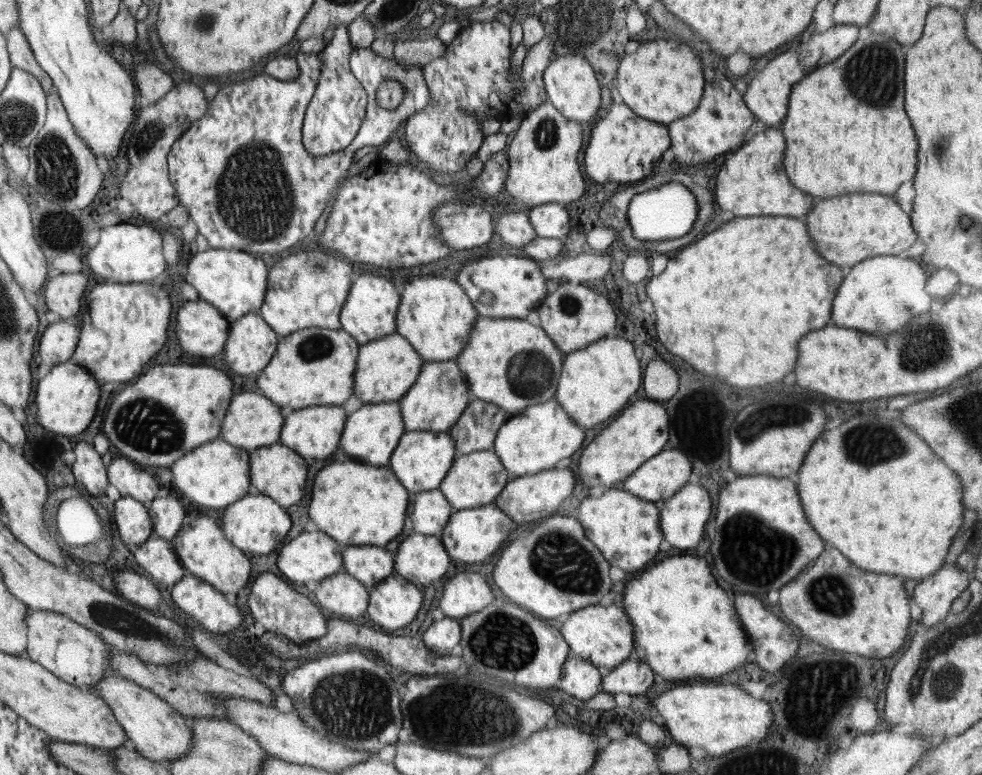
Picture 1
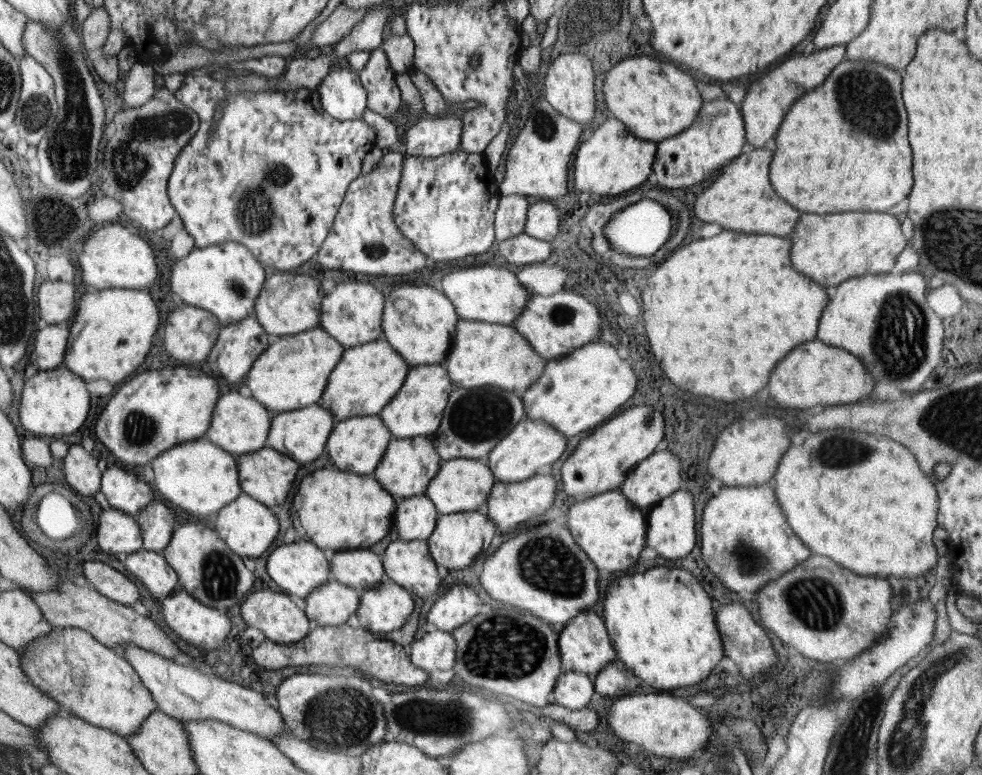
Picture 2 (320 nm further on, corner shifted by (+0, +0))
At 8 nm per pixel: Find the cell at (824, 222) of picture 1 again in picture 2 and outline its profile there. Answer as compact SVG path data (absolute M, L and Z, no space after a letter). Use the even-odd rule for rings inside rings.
M890 212L801 213L790 233L793 269L824 287L863 274L888 273L908 244L900 225Z

